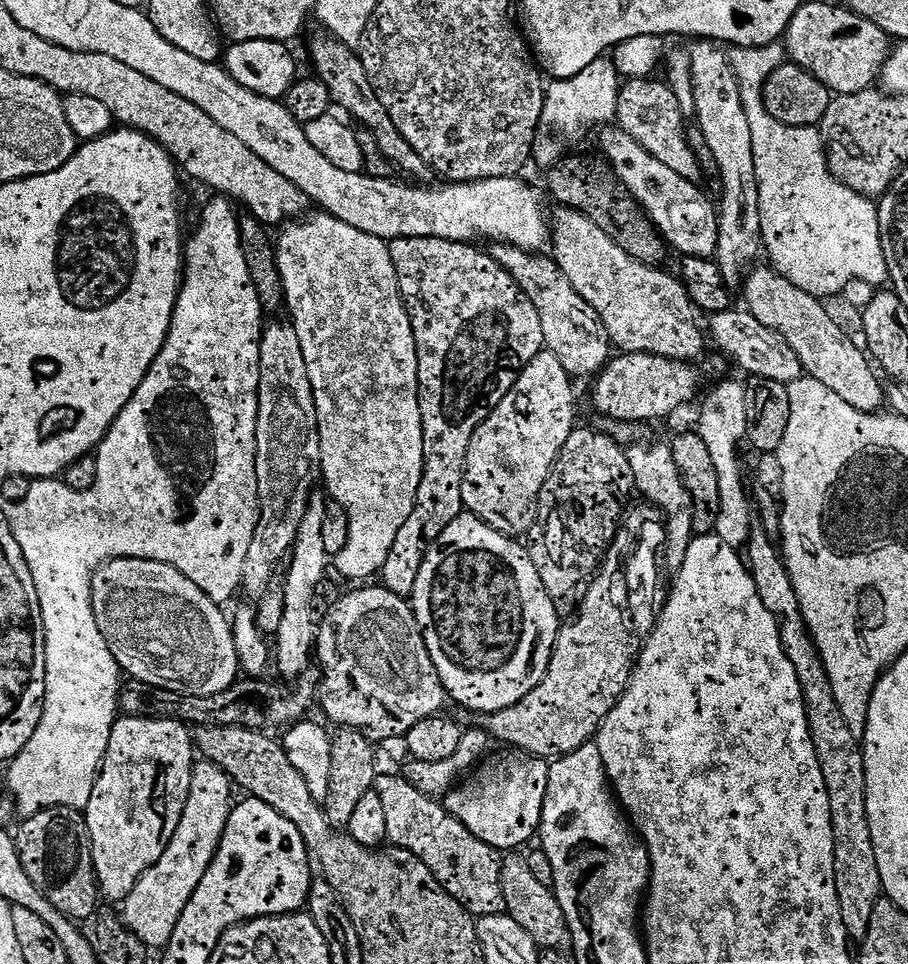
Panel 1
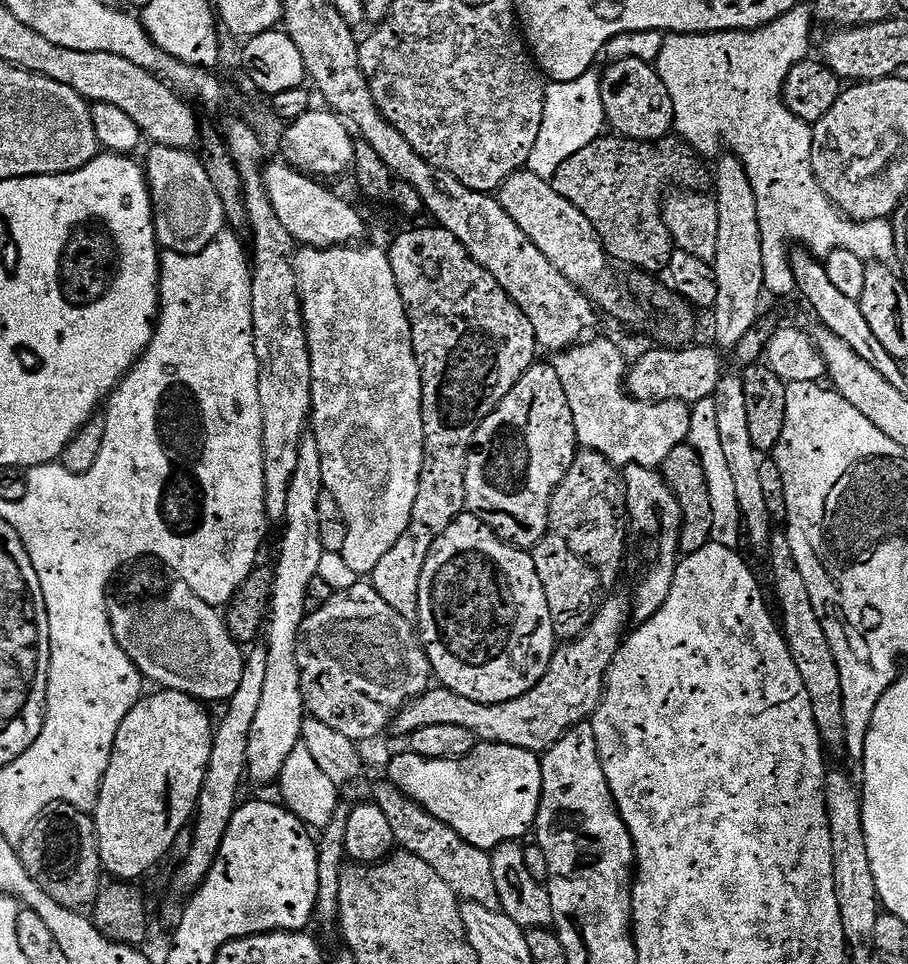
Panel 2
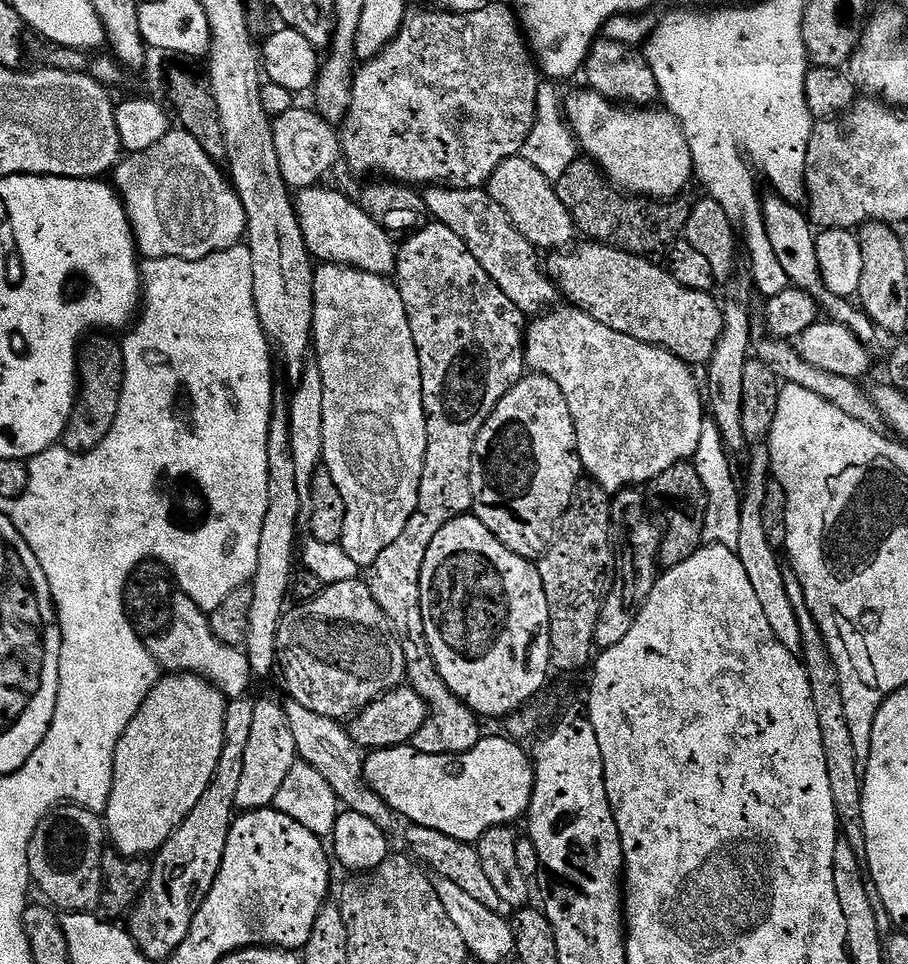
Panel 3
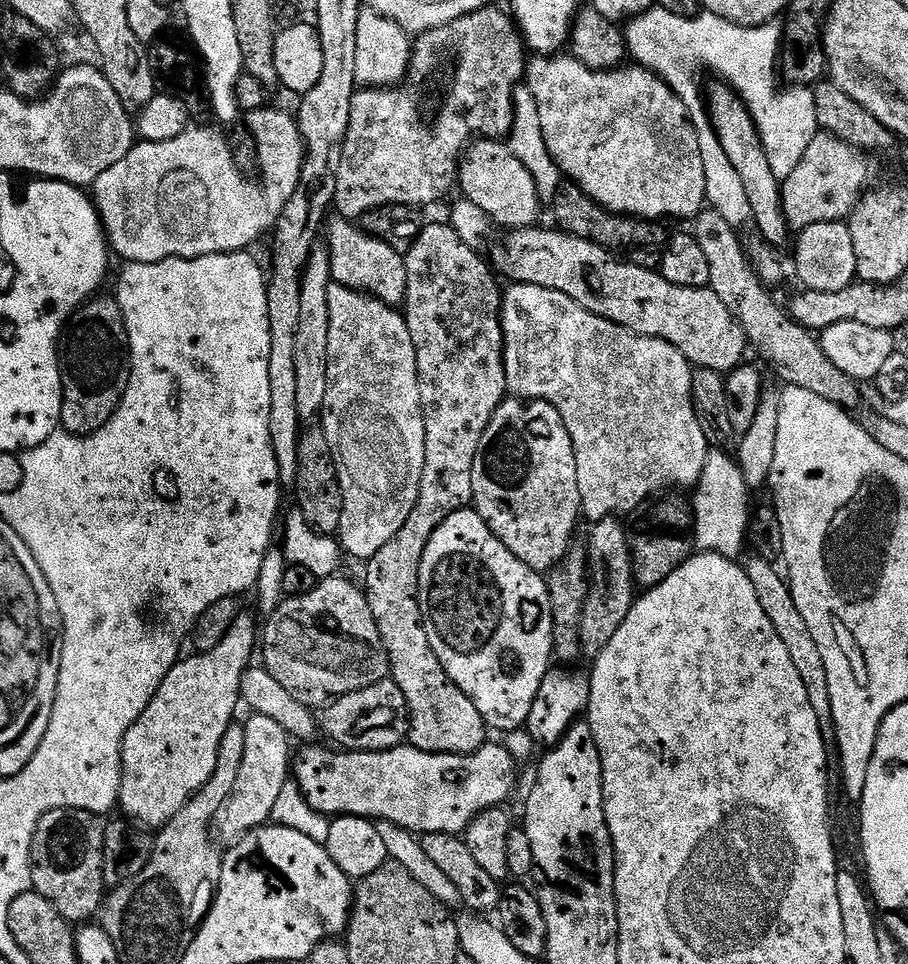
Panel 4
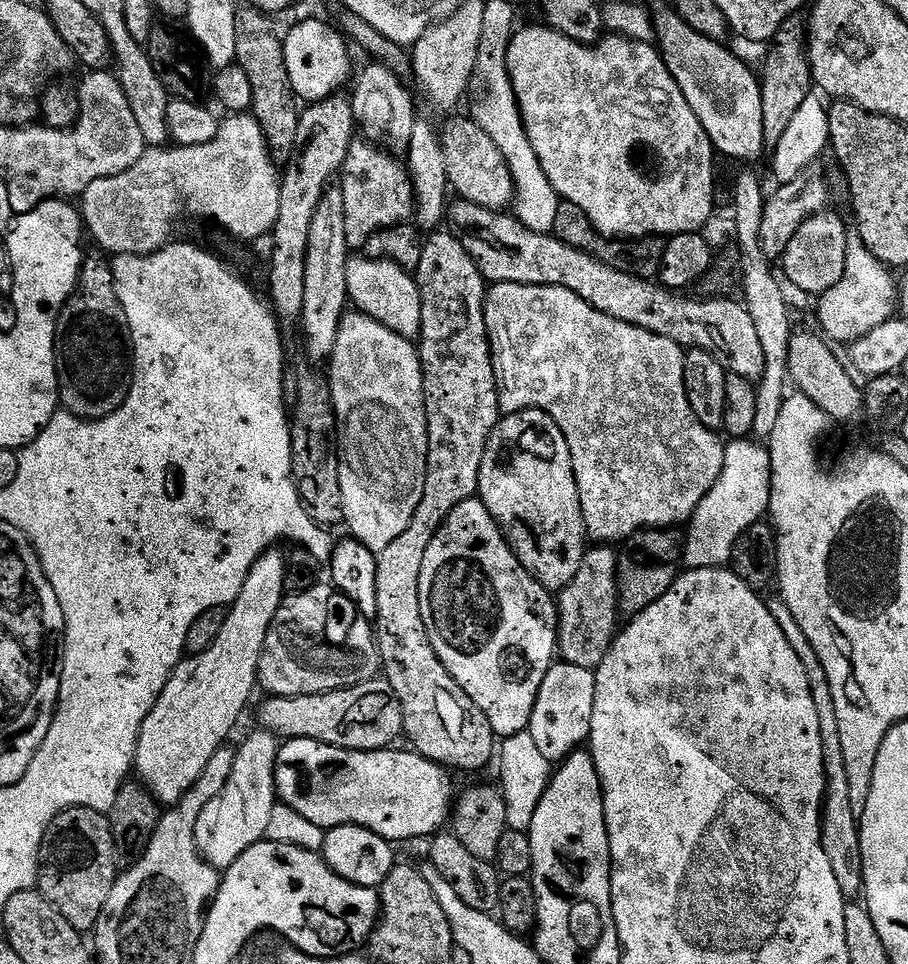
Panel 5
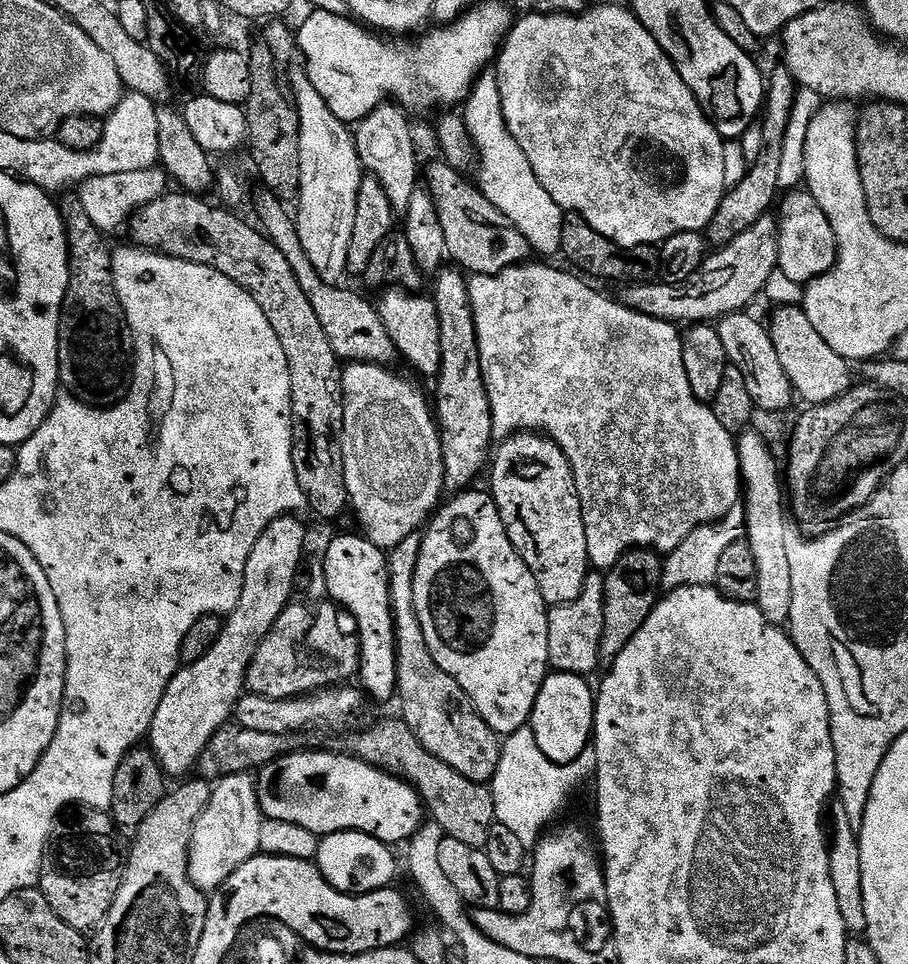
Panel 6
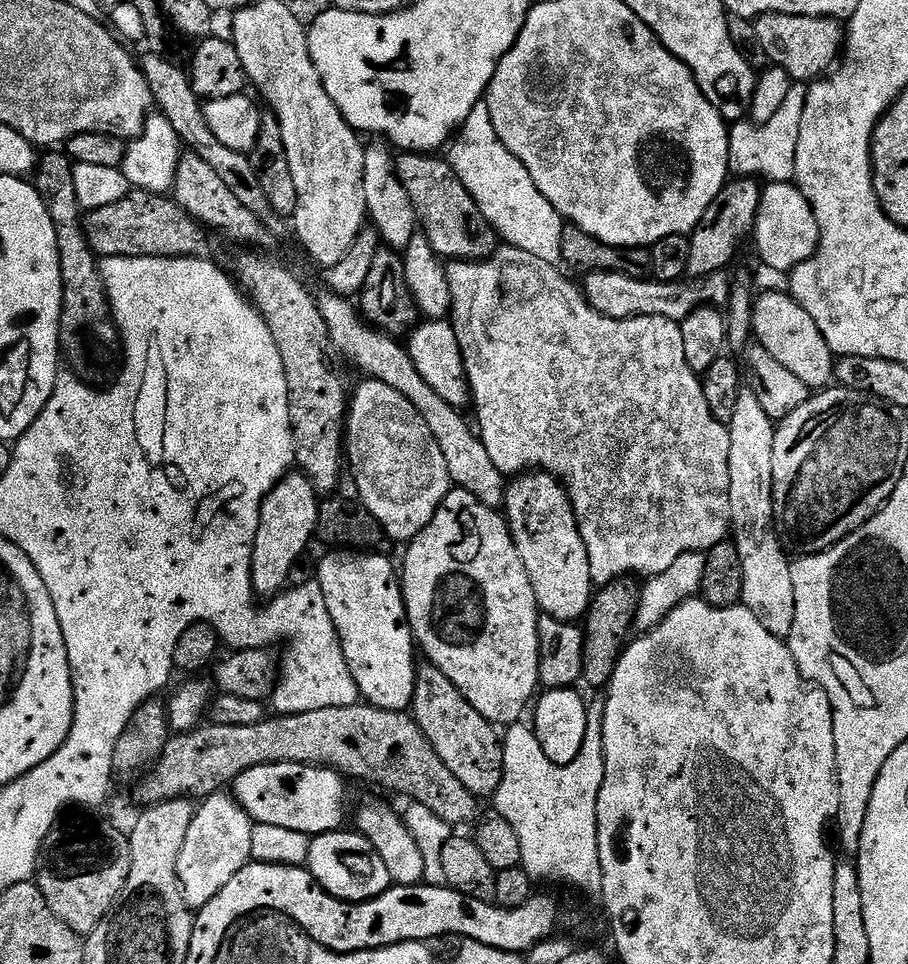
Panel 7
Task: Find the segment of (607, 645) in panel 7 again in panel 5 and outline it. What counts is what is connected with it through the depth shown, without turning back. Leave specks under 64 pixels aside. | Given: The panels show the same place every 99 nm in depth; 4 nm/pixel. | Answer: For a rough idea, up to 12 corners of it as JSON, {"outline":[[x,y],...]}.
{"outline":[[667,528],[616,552],[619,615],[637,616],[675,582],[682,540]]}

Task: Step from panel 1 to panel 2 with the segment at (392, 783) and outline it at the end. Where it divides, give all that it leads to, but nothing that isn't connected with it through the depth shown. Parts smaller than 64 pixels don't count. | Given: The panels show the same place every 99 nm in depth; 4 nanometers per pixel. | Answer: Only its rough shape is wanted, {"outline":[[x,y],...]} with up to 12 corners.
{"outline":[[391,780],[371,799],[397,845],[461,901],[500,911],[489,853]]}

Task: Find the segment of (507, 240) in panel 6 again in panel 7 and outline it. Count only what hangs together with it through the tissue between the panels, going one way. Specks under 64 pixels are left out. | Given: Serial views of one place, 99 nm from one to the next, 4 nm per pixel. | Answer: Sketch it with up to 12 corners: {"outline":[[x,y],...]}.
{"outline":[[395,157],[422,234],[445,261],[498,237],[447,159]]}

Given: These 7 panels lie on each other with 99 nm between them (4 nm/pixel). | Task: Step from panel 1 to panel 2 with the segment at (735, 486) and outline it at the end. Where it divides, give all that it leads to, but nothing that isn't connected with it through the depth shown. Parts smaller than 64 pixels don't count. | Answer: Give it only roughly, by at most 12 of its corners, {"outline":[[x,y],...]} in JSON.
{"outline":[[715,397],[691,407],[712,506],[711,541],[742,542],[734,478],[719,440]]}

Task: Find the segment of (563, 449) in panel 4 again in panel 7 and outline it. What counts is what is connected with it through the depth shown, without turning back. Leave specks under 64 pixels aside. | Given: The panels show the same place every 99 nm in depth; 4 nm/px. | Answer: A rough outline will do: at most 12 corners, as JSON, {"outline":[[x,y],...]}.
{"outline":[[528,470],[502,512],[537,609],[579,621],[594,599],[568,491]]}

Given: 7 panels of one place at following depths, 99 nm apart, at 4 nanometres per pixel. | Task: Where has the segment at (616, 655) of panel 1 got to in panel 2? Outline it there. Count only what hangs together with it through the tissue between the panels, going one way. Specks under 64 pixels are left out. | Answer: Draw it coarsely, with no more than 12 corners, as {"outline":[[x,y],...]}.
{"outline":[[605,600],[548,673],[510,702],[432,686],[394,730],[462,726],[485,744],[547,752],[600,705],[626,635]]}

